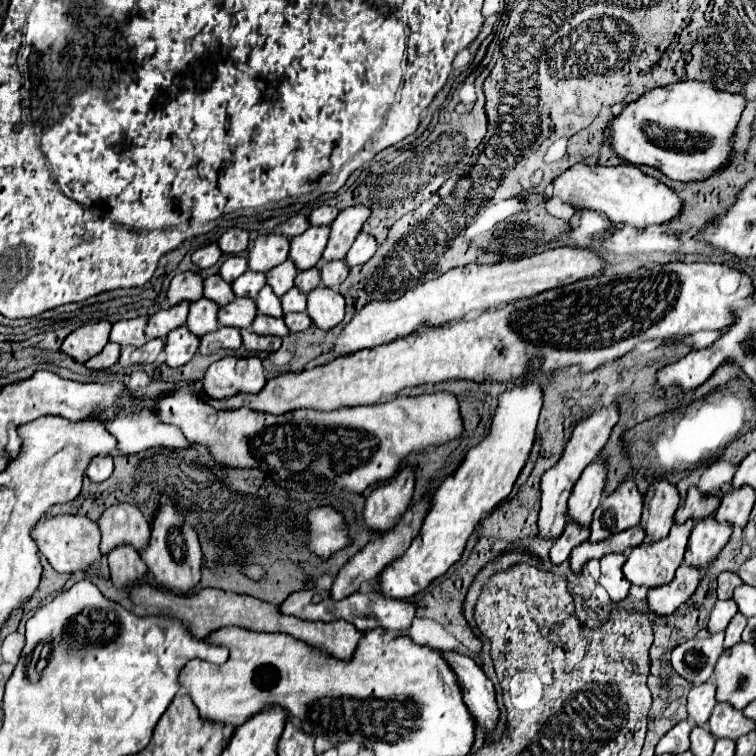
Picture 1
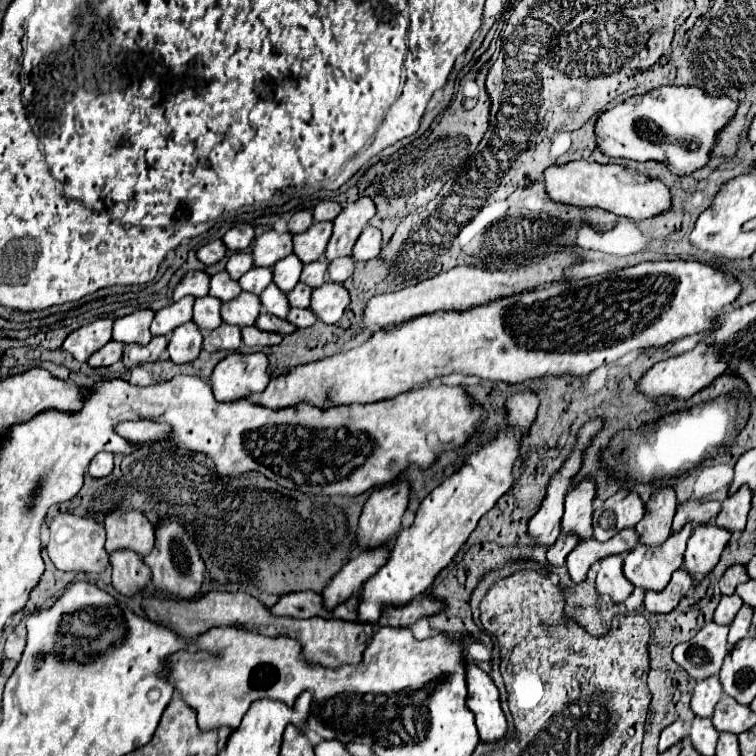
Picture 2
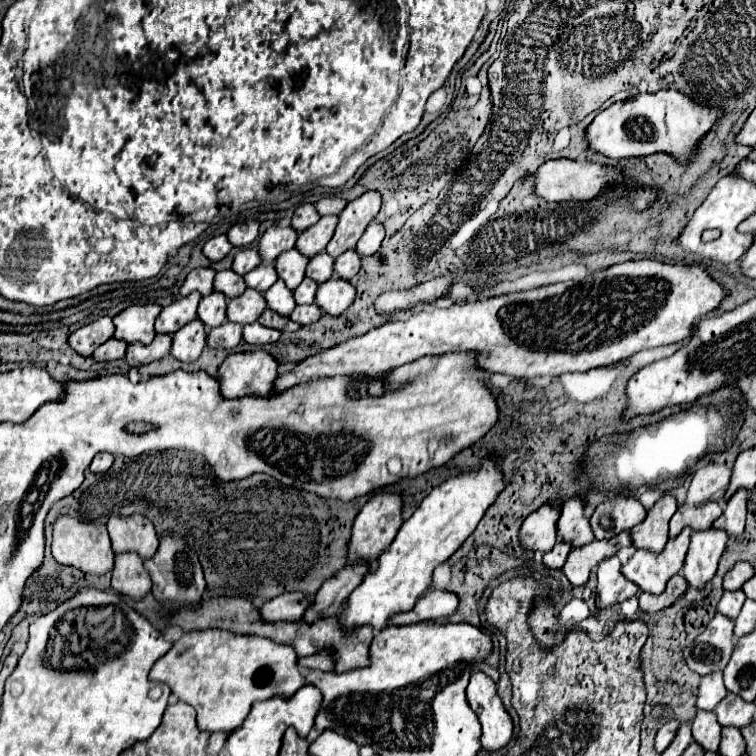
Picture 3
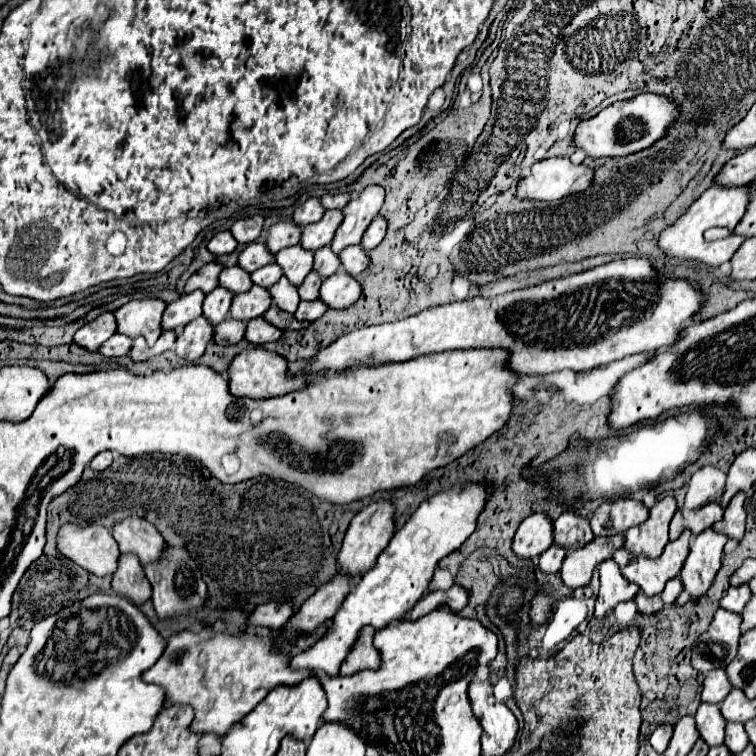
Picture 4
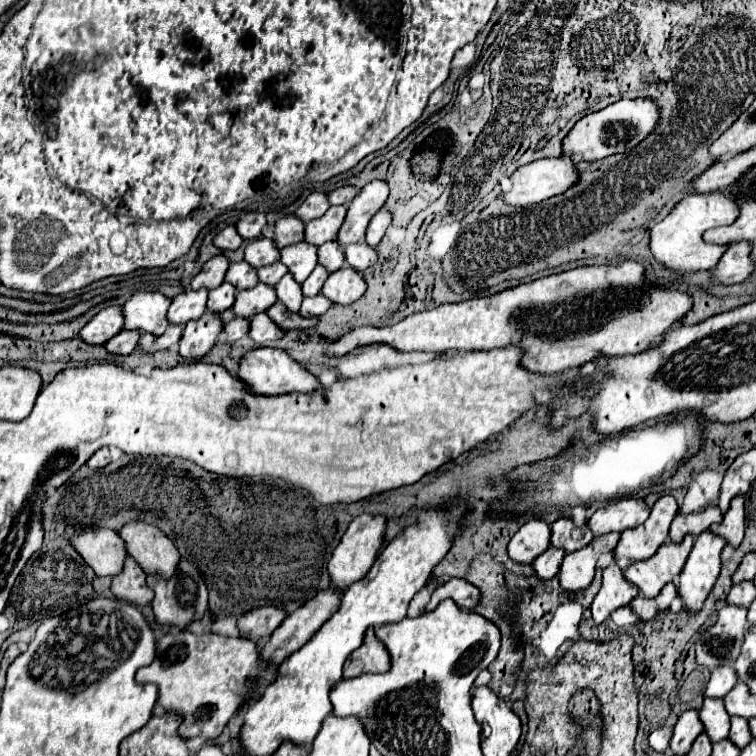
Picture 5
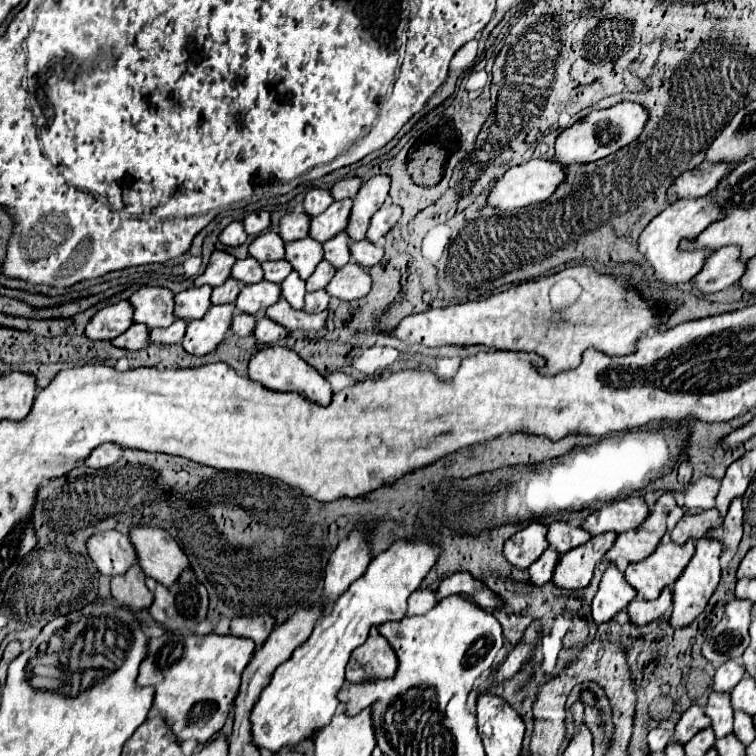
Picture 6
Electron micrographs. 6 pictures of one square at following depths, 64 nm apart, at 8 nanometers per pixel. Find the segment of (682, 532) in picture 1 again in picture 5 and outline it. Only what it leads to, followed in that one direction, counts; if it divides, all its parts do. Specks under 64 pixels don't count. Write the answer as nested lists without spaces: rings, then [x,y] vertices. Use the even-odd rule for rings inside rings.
[[[686,536],[682,544],[664,542],[652,558],[632,562],[624,570],[624,578],[638,586],[646,598],[656,598],[666,584],[674,582],[676,576],[680,576],[688,554],[692,552],[692,544],[692,536]]]

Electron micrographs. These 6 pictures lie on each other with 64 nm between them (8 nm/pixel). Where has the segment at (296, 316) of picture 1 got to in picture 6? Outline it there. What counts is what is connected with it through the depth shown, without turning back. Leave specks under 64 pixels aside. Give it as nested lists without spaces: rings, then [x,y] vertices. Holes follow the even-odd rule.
[[[316,290],[316,292],[308,292],[306,294],[306,304],[304,310],[306,312],[322,312],[326,310],[330,304],[330,296],[326,290]]]

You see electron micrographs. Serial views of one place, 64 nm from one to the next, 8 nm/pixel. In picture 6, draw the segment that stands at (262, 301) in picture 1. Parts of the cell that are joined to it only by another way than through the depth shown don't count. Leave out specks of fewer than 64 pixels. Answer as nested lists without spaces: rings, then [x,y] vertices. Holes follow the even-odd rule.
[[[292,270],[288,274],[288,278],[280,284],[282,288],[282,296],[292,304],[292,308],[300,310],[304,308],[304,296],[306,296],[306,282],[298,276],[296,270]]]

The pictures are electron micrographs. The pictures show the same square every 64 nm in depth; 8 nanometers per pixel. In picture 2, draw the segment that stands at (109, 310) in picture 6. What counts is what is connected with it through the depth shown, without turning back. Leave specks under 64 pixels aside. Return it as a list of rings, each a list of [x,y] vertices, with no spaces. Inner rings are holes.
[[[100,318],[90,322],[78,330],[74,330],[62,344],[66,352],[70,352],[78,362],[86,362],[96,350],[100,350],[106,342],[112,340],[112,320]]]

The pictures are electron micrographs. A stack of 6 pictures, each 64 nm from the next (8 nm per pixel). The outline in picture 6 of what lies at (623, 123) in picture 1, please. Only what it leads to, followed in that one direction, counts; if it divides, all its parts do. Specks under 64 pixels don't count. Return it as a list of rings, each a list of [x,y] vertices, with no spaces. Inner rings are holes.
[[[620,102],[606,110],[592,110],[584,120],[560,132],[560,136],[556,138],[554,162],[568,168],[572,164],[588,164],[588,162],[600,160],[620,150],[624,144],[630,144],[632,140],[636,140],[636,136],[640,136],[644,128],[644,120],[648,120],[648,112],[644,112],[644,108],[636,102]]]

